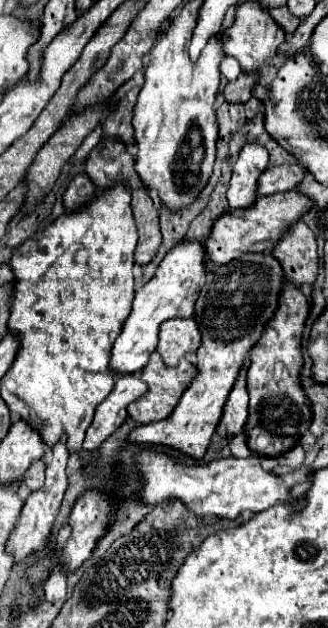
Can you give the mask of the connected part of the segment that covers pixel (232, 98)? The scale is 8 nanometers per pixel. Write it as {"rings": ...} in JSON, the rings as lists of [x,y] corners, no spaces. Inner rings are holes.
{"rings":[[[241,73],[237,77],[237,81],[229,81],[223,89],[223,97],[227,103],[245,103],[251,97],[251,89],[255,85],[257,79],[253,79],[253,75]]]}

